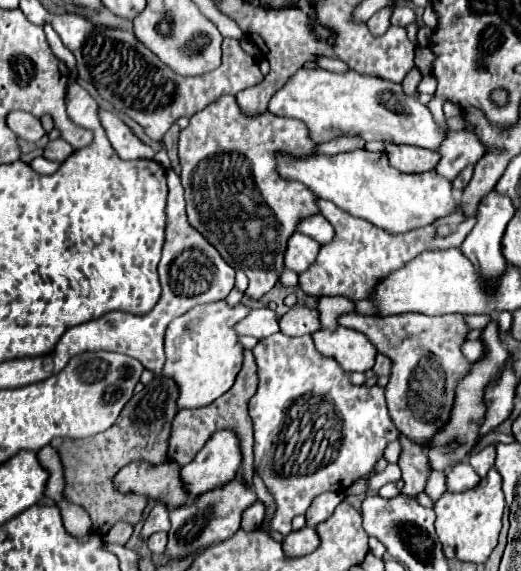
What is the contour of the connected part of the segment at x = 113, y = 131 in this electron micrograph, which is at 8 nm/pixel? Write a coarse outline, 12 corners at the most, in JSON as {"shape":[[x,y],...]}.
{"shape":[[100,109],[100,123],[114,151],[126,159],[154,159],[112,111]]}

